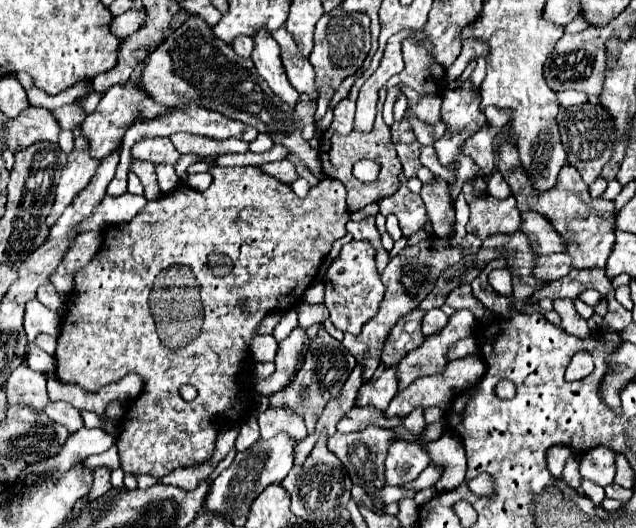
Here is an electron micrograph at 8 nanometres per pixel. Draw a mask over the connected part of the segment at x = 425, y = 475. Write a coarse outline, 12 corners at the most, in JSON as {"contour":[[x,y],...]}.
{"contour":[[428,466],[418,480],[404,488],[422,490],[434,486],[442,474],[439,466]]}

